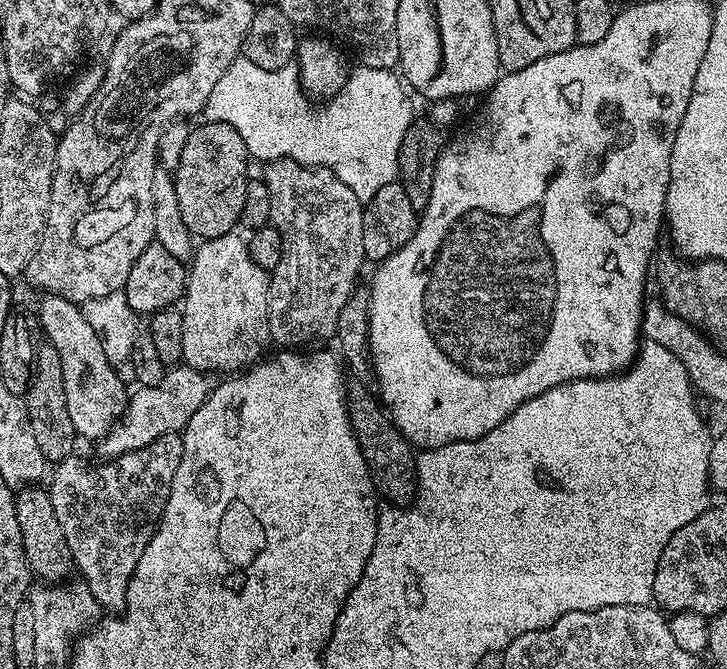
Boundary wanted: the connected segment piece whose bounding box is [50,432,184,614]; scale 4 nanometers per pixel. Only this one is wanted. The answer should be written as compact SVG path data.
M175 432L113 460L80 464L76 468L76 480L68 480L67 463L55 465L56 477L50 487L54 514L62 526L62 534L66 534L79 579L90 586L90 594L109 613L119 614L124 610L134 566L138 566L142 550L146 550L160 525L183 449L183 435Z

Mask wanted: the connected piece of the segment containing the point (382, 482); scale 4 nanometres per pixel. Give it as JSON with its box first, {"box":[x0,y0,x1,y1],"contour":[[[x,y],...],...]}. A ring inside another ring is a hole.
{"box":[346,382,417,506],"contour":[[[354,382],[346,390],[348,417],[354,430],[354,438],[358,438],[362,458],[366,458],[366,466],[370,470],[372,485],[376,487],[377,493],[383,499],[385,496],[389,505],[407,506],[416,498],[417,453],[414,445],[396,429],[396,423],[386,411],[385,405],[365,388],[367,387],[363,383]]]}

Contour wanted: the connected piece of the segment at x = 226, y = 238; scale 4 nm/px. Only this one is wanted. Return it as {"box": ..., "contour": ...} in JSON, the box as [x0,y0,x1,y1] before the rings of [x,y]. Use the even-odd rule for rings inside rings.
{"box":[182,230,272,373],"contour":[[[233,230],[203,241],[190,260],[182,297],[183,363],[199,372],[239,373],[257,363],[265,355],[264,347],[272,340],[268,329],[270,276],[254,258],[250,258],[248,241],[238,233]]]}

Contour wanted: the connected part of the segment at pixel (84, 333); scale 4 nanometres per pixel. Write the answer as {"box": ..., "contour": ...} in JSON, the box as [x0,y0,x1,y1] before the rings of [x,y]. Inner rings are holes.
{"box":[40,294,129,442],"contour":[[[55,294],[41,295],[40,328],[44,331],[43,339],[58,350],[62,358],[62,382],[66,386],[66,410],[70,410],[70,422],[74,422],[77,437],[84,436],[91,442],[98,442],[107,434],[124,413],[128,405],[129,389],[120,380],[117,365],[106,358],[102,342],[86,322],[83,307]]]}

